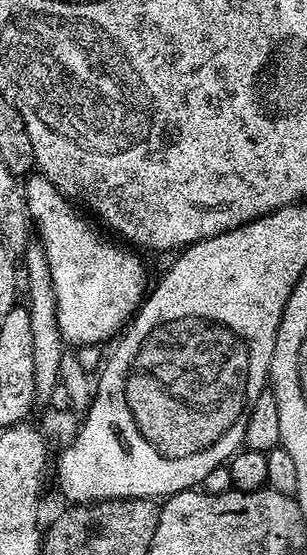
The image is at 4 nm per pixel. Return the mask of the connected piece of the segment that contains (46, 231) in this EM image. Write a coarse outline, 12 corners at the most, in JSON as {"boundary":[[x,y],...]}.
{"boundary":[[50,179],[23,182],[61,337],[111,342],[149,281]]}

